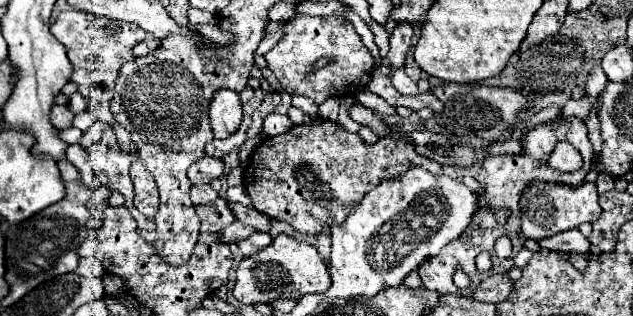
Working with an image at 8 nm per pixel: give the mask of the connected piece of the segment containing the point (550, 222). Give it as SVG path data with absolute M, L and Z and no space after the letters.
M533 183L525 187L519 199L519 217L521 231L527 239L543 239L561 231L569 231L579 227L581 223L593 223L601 215L601 207L597 203L597 187L595 183L581 183L577 189L569 189L569 185L553 185L553 183Z

